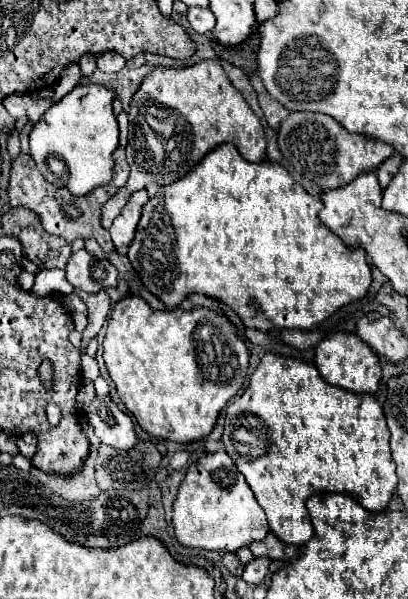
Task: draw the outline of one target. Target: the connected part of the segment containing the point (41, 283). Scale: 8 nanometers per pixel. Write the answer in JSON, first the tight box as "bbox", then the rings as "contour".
{"bbox":[32,269,74,295],"contour":[[[50,269],[50,271],[40,271],[36,275],[36,283],[32,287],[32,291],[36,295],[46,295],[50,291],[58,291],[62,295],[70,295],[74,291],[74,287],[68,283],[68,279],[64,277],[66,271],[64,269]]]}

